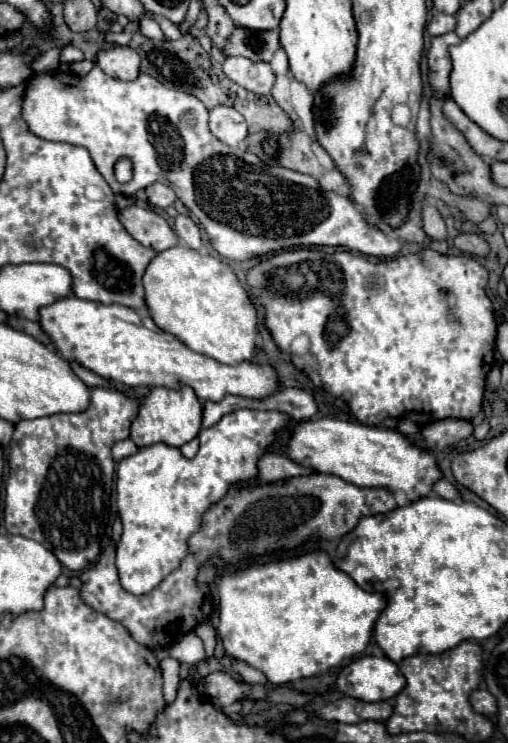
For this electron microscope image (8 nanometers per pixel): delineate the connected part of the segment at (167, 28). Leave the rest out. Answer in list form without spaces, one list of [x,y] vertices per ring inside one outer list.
[[[154,16],[156,20],[158,20],[158,24],[162,26],[162,30],[164,30],[164,34],[166,34],[166,38],[170,38],[170,40],[178,40],[182,34],[178,32],[178,28],[170,22],[170,20],[164,20],[164,18],[160,18],[160,16]]]

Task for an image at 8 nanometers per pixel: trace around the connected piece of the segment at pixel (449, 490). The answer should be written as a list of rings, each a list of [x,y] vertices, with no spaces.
[[[444,478],[438,480],[438,482],[434,484],[434,492],[436,492],[438,496],[446,498],[446,500],[454,500],[454,498],[458,498],[458,490],[456,490],[450,482],[446,482]]]

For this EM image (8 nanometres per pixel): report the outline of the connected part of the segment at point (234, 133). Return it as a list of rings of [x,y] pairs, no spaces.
[[[216,106],[210,110],[210,132],[228,146],[238,146],[246,134],[248,126],[240,112],[228,106]]]

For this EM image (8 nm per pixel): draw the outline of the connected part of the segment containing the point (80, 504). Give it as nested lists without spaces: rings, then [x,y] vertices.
[[[90,388],[90,404],[84,412],[20,420],[14,428],[8,456],[10,476],[4,498],[4,526],[8,532],[40,542],[60,560],[62,566],[76,572],[84,570],[92,560],[96,560],[110,522],[110,490],[114,478],[114,460],[110,448],[114,442],[128,438],[136,408],[136,400],[114,388]]]

